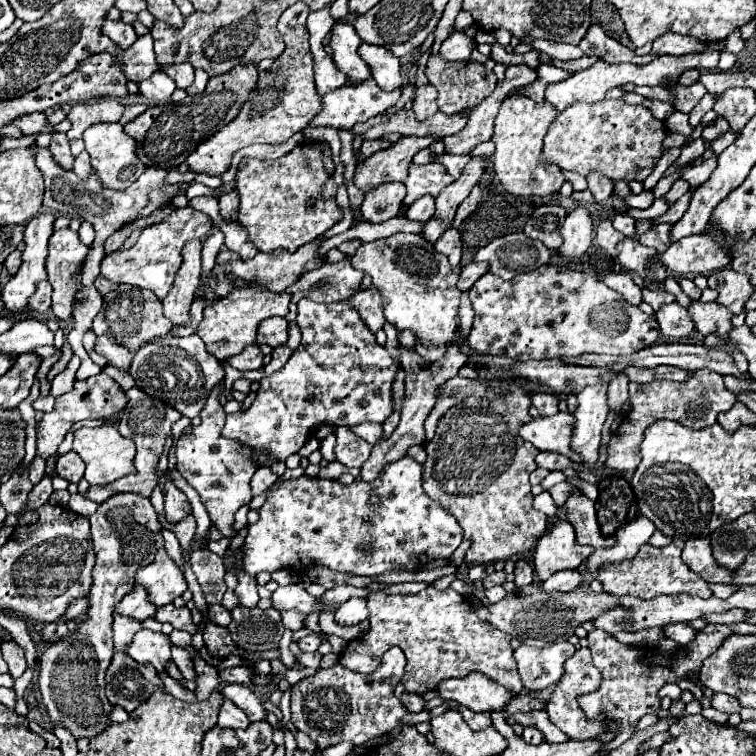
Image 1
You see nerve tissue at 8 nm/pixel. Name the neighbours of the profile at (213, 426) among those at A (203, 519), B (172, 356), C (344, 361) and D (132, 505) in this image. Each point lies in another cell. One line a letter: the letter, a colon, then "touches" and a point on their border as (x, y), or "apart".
A: touches (197, 494)
B: touches (207, 398)
C: touches (237, 442)
D: apart

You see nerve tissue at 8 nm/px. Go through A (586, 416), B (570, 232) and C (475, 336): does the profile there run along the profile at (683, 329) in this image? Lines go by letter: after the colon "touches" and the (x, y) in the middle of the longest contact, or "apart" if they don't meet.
A: apart
B: apart
C: touches (657, 324)

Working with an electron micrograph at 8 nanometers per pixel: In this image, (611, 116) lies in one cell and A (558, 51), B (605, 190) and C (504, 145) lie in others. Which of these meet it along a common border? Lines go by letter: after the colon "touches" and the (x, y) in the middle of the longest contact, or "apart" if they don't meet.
A: apart
B: touches (601, 175)
C: touches (542, 147)

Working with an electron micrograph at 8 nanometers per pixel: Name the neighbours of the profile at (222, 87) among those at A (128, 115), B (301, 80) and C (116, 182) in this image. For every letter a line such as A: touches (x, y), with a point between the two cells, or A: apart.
A: touches (138, 115)
B: touches (228, 122)
C: touches (136, 147)

